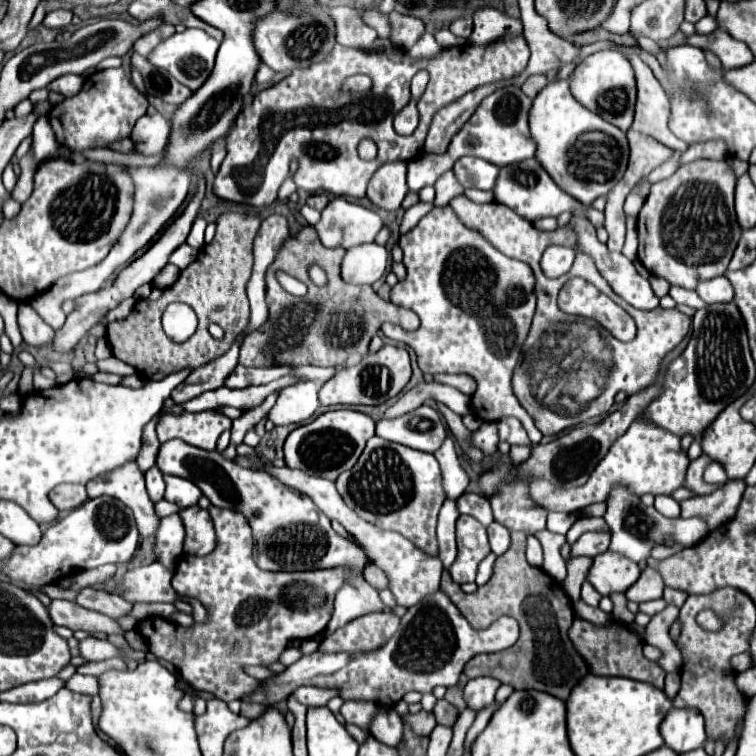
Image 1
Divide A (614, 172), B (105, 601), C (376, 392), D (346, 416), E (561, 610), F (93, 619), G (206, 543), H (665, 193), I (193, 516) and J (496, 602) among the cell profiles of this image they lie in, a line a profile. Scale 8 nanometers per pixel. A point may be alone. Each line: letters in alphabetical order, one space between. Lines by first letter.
A
B
C
D
E J
F
G I
H

